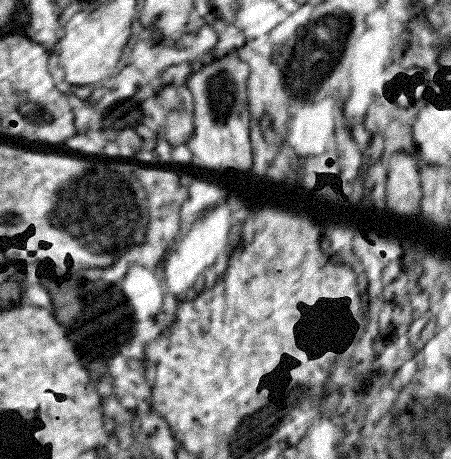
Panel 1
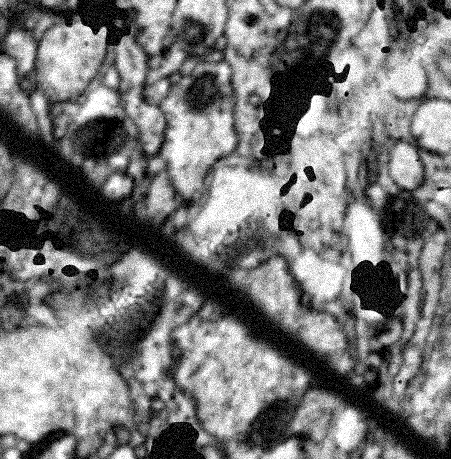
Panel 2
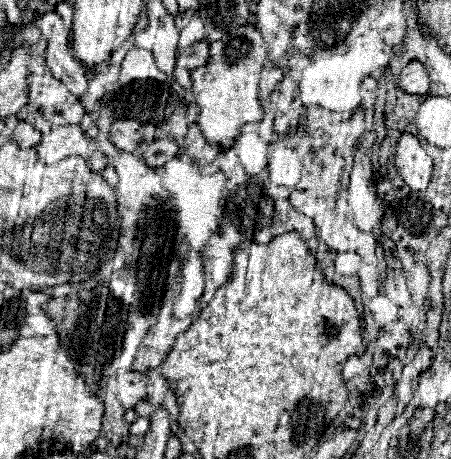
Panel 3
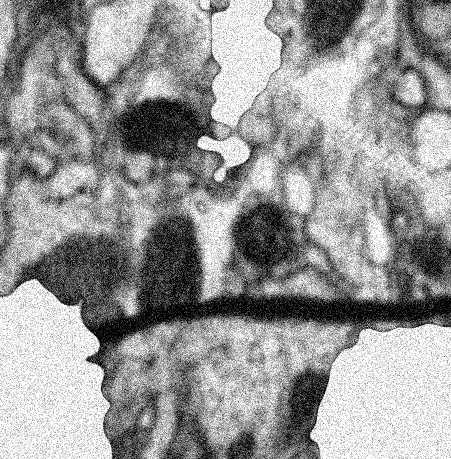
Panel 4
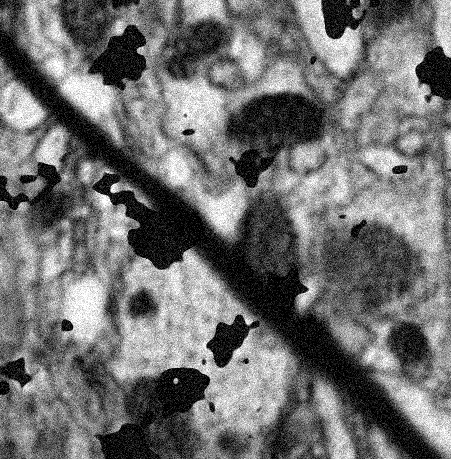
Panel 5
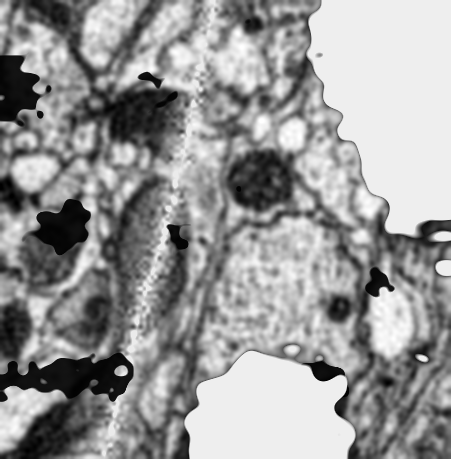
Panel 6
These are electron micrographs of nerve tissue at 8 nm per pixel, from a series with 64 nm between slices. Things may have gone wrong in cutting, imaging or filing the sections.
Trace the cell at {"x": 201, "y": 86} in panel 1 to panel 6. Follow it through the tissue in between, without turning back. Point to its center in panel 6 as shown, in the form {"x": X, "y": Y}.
{"x": 241, "y": 67}

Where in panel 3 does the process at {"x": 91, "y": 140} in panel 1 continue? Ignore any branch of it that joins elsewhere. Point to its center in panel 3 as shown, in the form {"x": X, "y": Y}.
{"x": 65, "y": 141}

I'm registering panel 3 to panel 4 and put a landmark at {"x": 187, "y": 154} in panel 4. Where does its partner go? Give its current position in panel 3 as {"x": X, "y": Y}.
{"x": 174, "y": 126}

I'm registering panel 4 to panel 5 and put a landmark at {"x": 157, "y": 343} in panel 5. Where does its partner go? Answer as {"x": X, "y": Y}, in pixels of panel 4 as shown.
{"x": 315, "y": 337}

